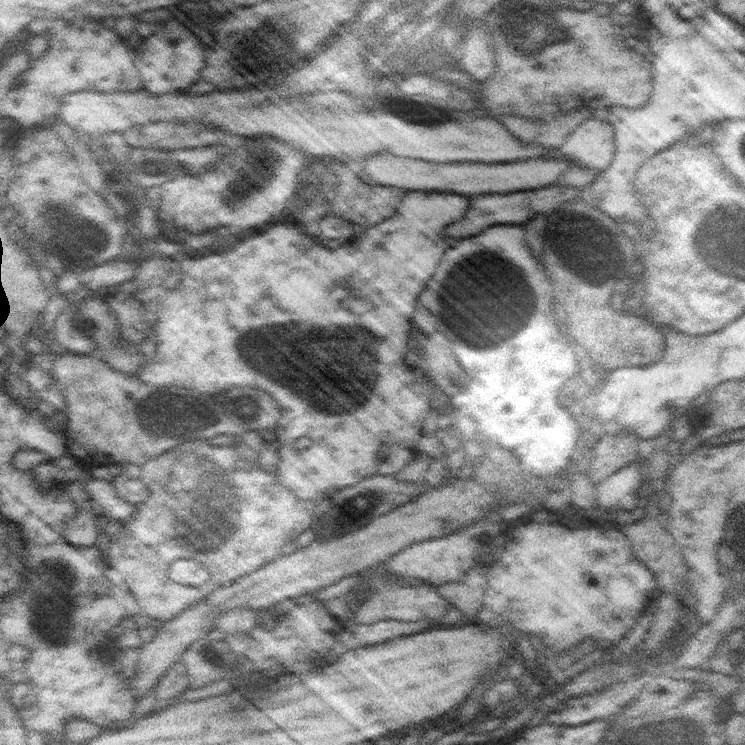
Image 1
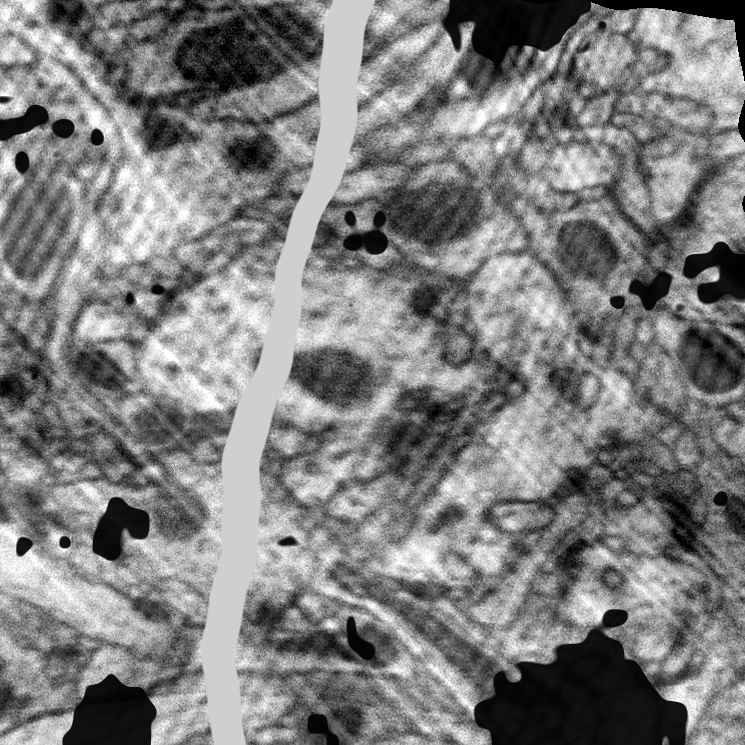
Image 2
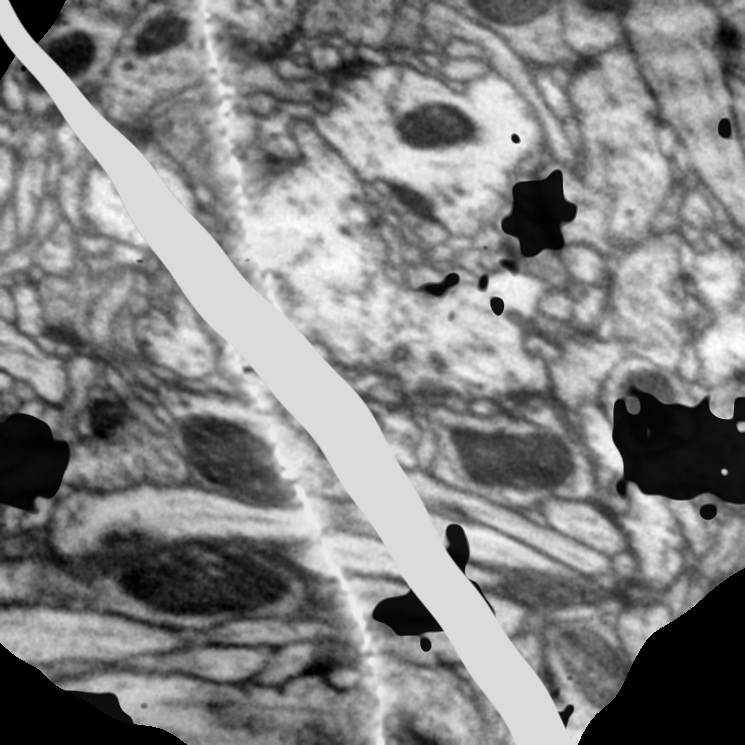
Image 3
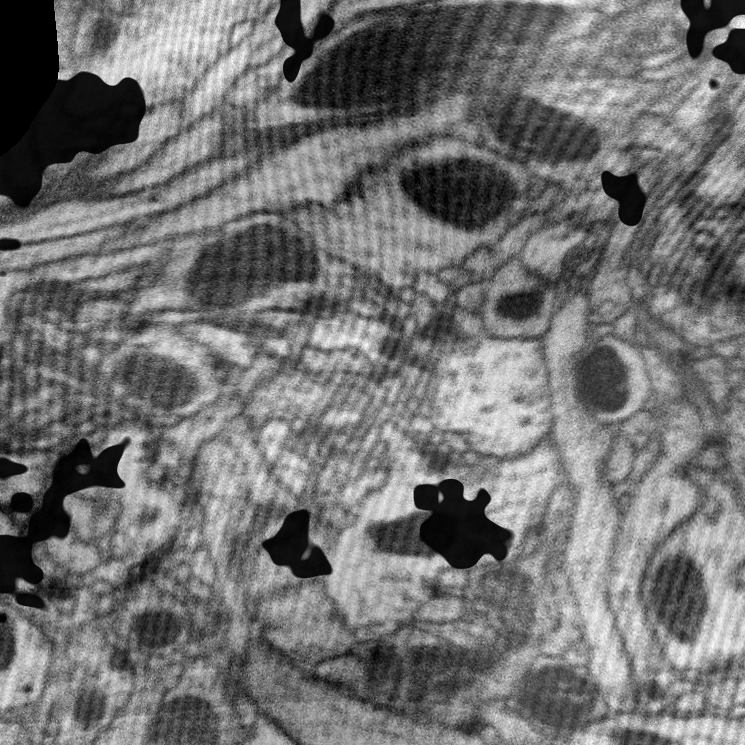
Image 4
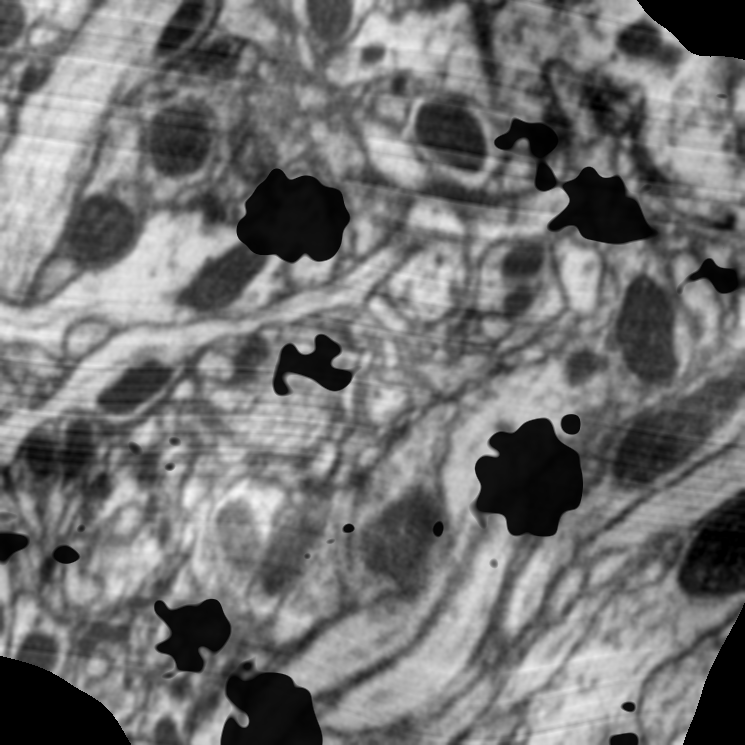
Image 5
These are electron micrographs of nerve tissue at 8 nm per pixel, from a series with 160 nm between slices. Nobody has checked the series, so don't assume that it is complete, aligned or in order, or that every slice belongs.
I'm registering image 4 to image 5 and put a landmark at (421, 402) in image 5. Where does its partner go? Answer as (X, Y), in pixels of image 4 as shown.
(375, 317)

